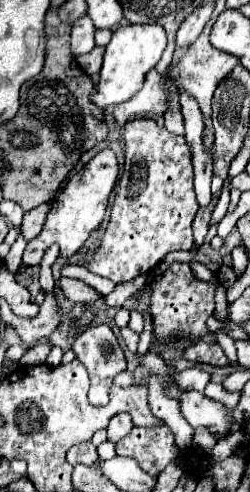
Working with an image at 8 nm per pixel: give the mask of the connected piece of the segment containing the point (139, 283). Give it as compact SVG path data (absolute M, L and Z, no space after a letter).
M143 272L139 274L135 280L129 280L129 282L123 282L123 284L117 284L115 290L105 298L107 306L123 306L123 302L127 298L131 298L137 290L141 290L149 280L149 272Z

